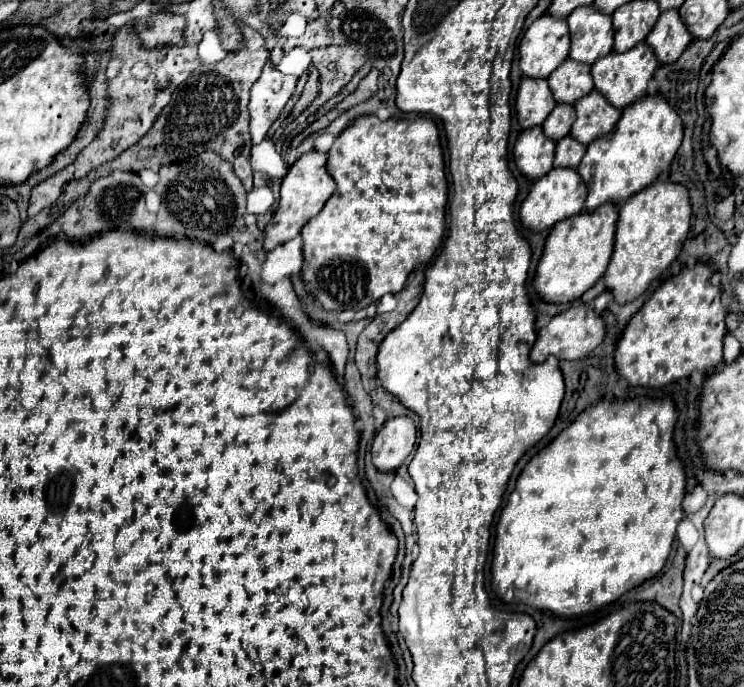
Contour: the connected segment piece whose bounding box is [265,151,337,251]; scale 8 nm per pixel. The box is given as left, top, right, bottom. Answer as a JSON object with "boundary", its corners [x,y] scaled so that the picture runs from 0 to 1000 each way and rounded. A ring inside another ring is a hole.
{"boundary":[[[415,220],[415,223],[405,226],[391,240],[388,252],[380,258],[375,304],[370,307],[367,319],[362,322],[362,328],[356,333],[356,362],[364,365],[367,360],[380,357],[388,348],[394,348],[397,342],[402,342],[407,328],[434,304],[434,298],[450,281],[450,275],[453,275],[453,269],[440,249],[440,226],[429,223],[429,220]]]}

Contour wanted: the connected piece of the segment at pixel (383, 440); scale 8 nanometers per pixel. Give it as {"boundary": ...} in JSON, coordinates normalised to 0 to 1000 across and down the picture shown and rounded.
{"boundary":[[[552,607],[520,610],[501,639],[501,677],[509,686],[531,686],[555,656],[558,642],[560,624]]]}

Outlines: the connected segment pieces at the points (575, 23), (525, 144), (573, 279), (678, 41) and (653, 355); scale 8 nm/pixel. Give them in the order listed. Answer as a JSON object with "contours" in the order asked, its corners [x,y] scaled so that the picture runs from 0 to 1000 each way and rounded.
{"contours":[[[[797,4],[776,10],[765,25],[767,77],[765,83],[781,92],[800,92],[824,71],[824,28],[805,16]]],[[[727,182],[706,188],[695,208],[692,208],[692,234],[700,252],[706,252],[714,261],[724,261],[730,249],[738,249],[743,243],[743,229],[746,229],[746,214],[749,205],[735,199],[730,194]]],[[[810,295],[800,307],[781,307],[767,319],[746,325],[735,345],[730,374],[719,397],[719,421],[733,438],[762,441],[778,435],[792,418],[797,418],[810,400],[824,371],[824,345],[829,325],[829,298]]],[[[910,13],[891,16],[867,57],[888,92],[905,92],[931,60],[923,36],[918,33]]],[[[937,383],[934,389],[921,389],[902,406],[891,409],[872,438],[848,461],[843,470],[829,508],[827,508],[827,534],[829,540],[845,555],[845,560],[864,560],[864,563],[891,563],[902,555],[915,549],[926,549],[934,537],[956,540],[972,523],[972,491],[977,485],[974,459],[977,453],[969,444],[969,418],[956,415],[956,403],[961,400],[953,383]]]]}

